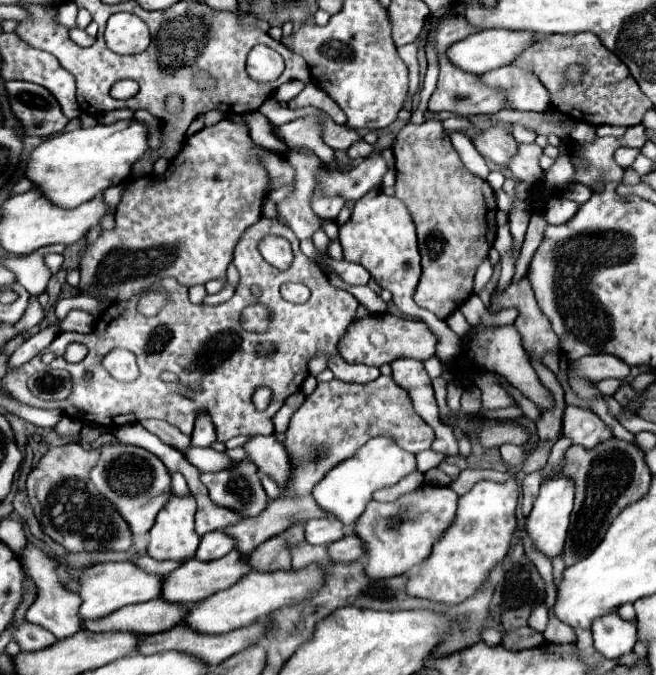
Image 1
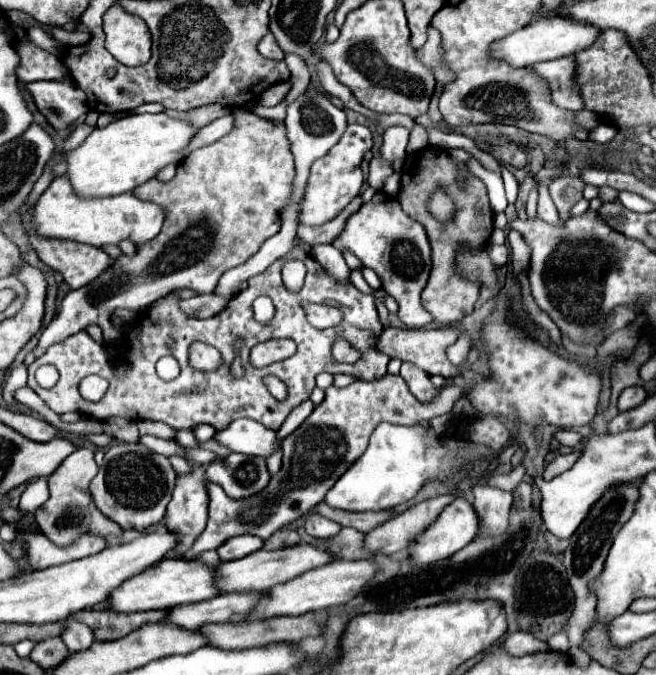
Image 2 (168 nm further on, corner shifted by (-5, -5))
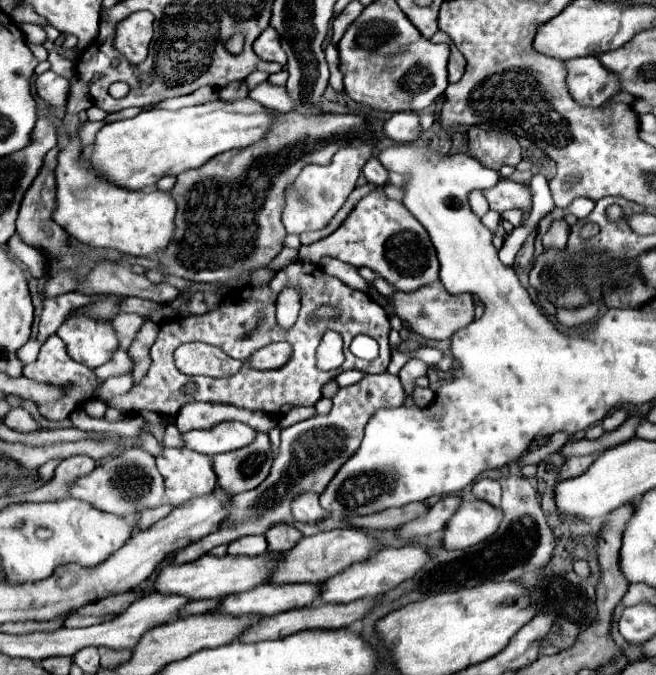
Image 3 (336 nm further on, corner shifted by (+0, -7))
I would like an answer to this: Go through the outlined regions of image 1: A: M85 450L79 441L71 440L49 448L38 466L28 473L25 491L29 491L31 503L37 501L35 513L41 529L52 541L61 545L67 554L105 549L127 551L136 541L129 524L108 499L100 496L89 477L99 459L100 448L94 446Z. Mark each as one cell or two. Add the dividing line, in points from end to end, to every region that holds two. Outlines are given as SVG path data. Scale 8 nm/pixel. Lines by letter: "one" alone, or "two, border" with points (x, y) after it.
A: one

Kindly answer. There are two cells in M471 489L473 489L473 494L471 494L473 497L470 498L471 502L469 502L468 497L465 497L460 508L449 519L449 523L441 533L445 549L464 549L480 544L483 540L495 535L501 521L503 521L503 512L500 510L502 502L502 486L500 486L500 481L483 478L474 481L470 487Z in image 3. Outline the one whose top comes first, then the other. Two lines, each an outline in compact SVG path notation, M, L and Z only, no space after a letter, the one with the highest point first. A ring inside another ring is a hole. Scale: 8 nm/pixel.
M483 478L474 481L470 490L473 489L473 498L485 500L489 504L500 507L502 502L502 486L500 481L492 480L490 478Z
M465 497L456 514L442 531L442 543L445 549L464 549L480 544L495 535L503 521L500 507L485 500Z

